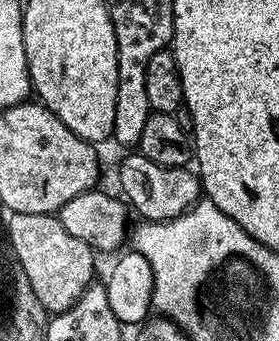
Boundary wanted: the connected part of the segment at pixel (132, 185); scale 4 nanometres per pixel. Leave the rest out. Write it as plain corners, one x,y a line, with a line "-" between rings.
140,153
126,155
129,156
119,163
120,194
136,214
137,211
141,214
142,220
174,219
202,198
200,178
189,167
164,167
155,165
155,161
147,161

